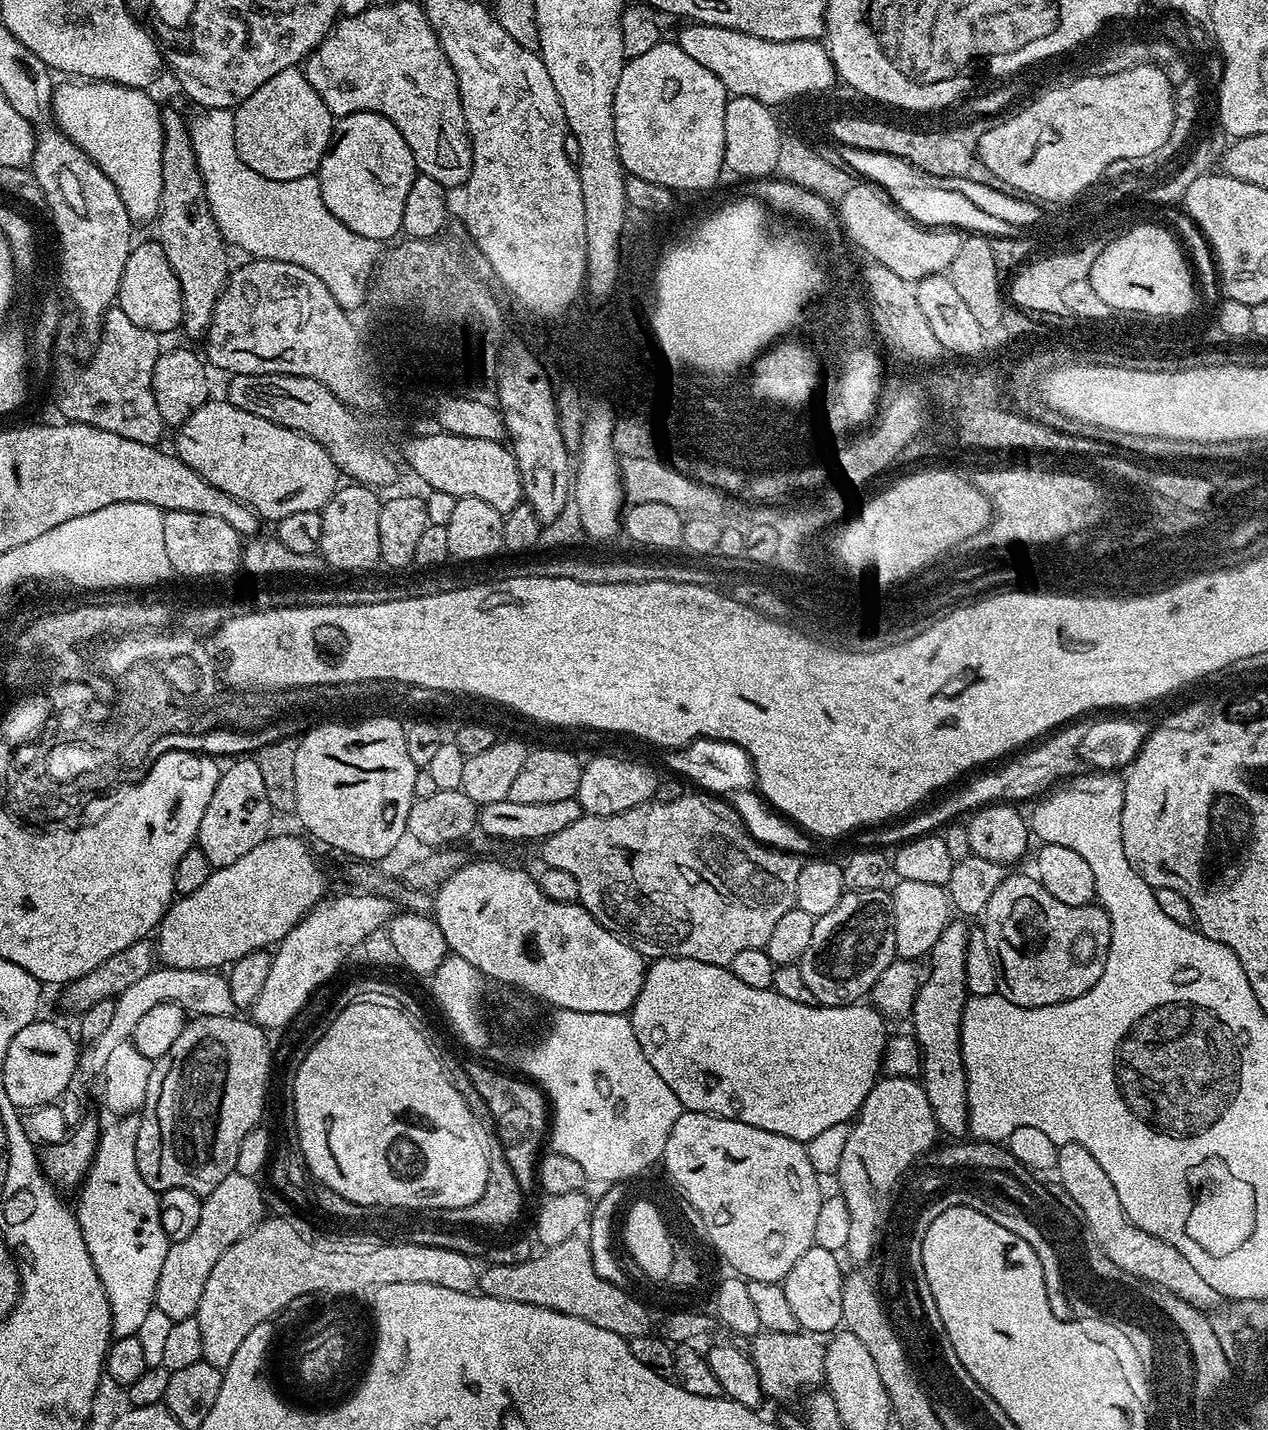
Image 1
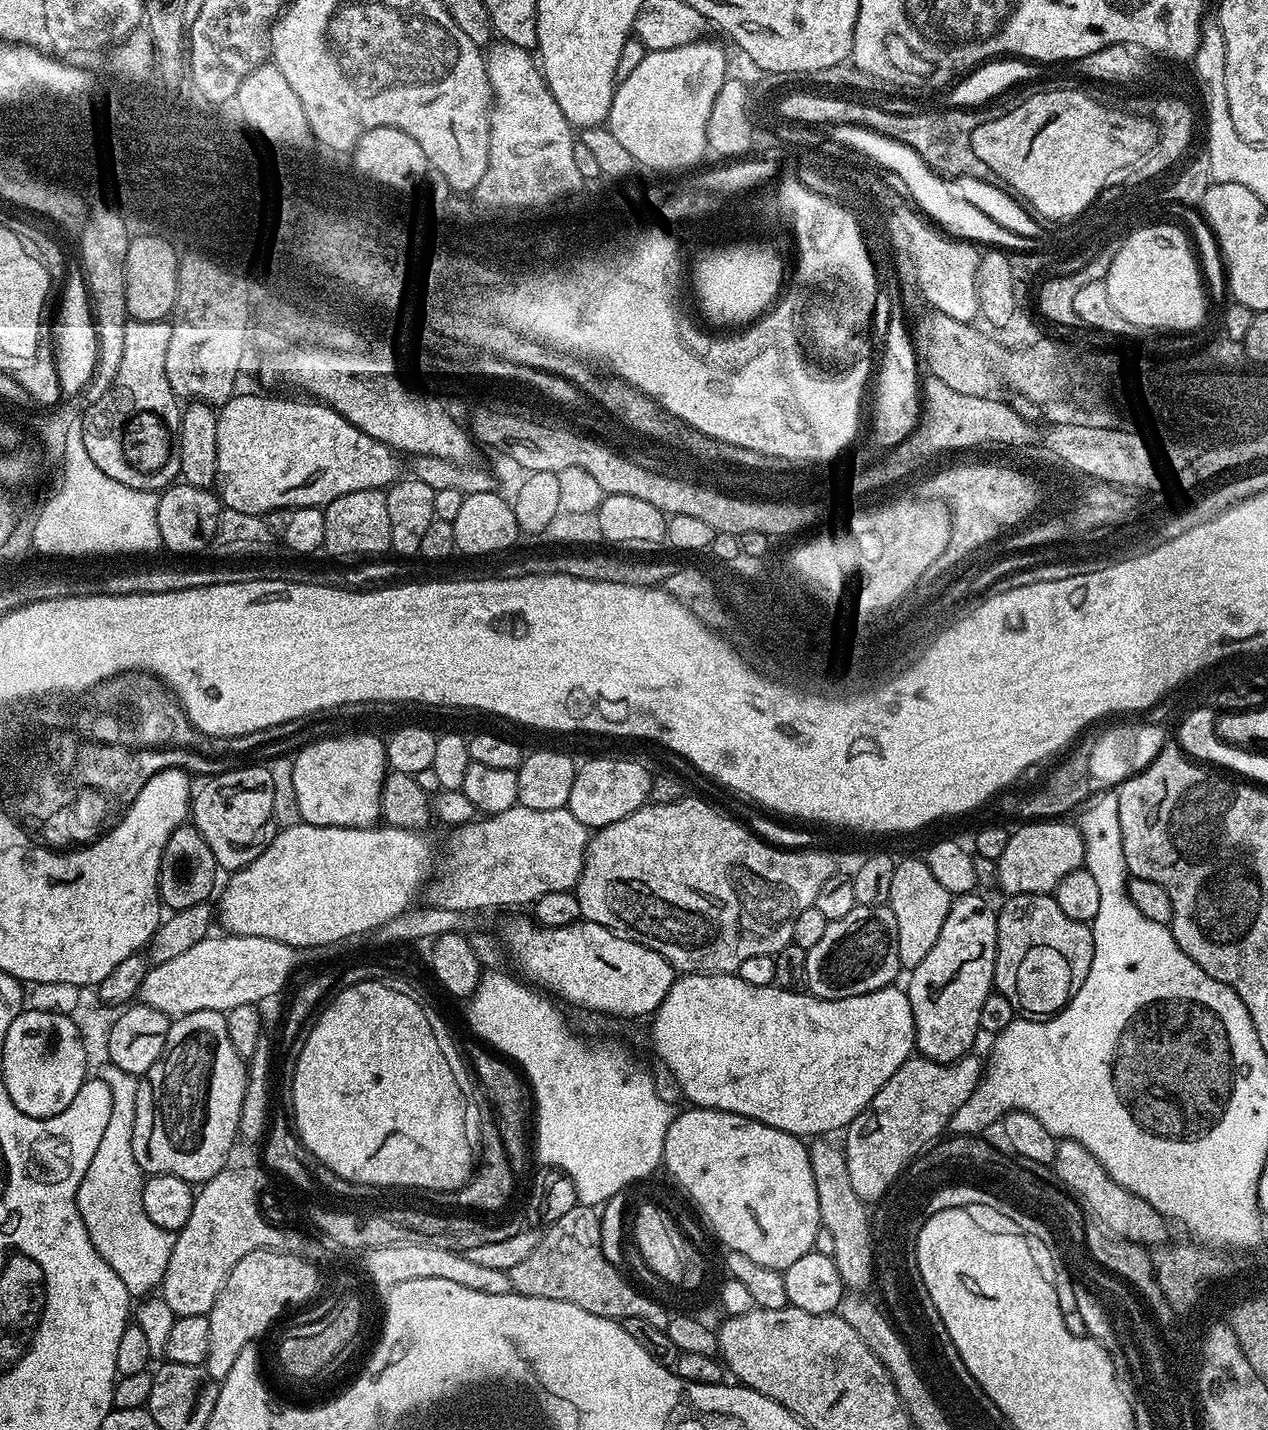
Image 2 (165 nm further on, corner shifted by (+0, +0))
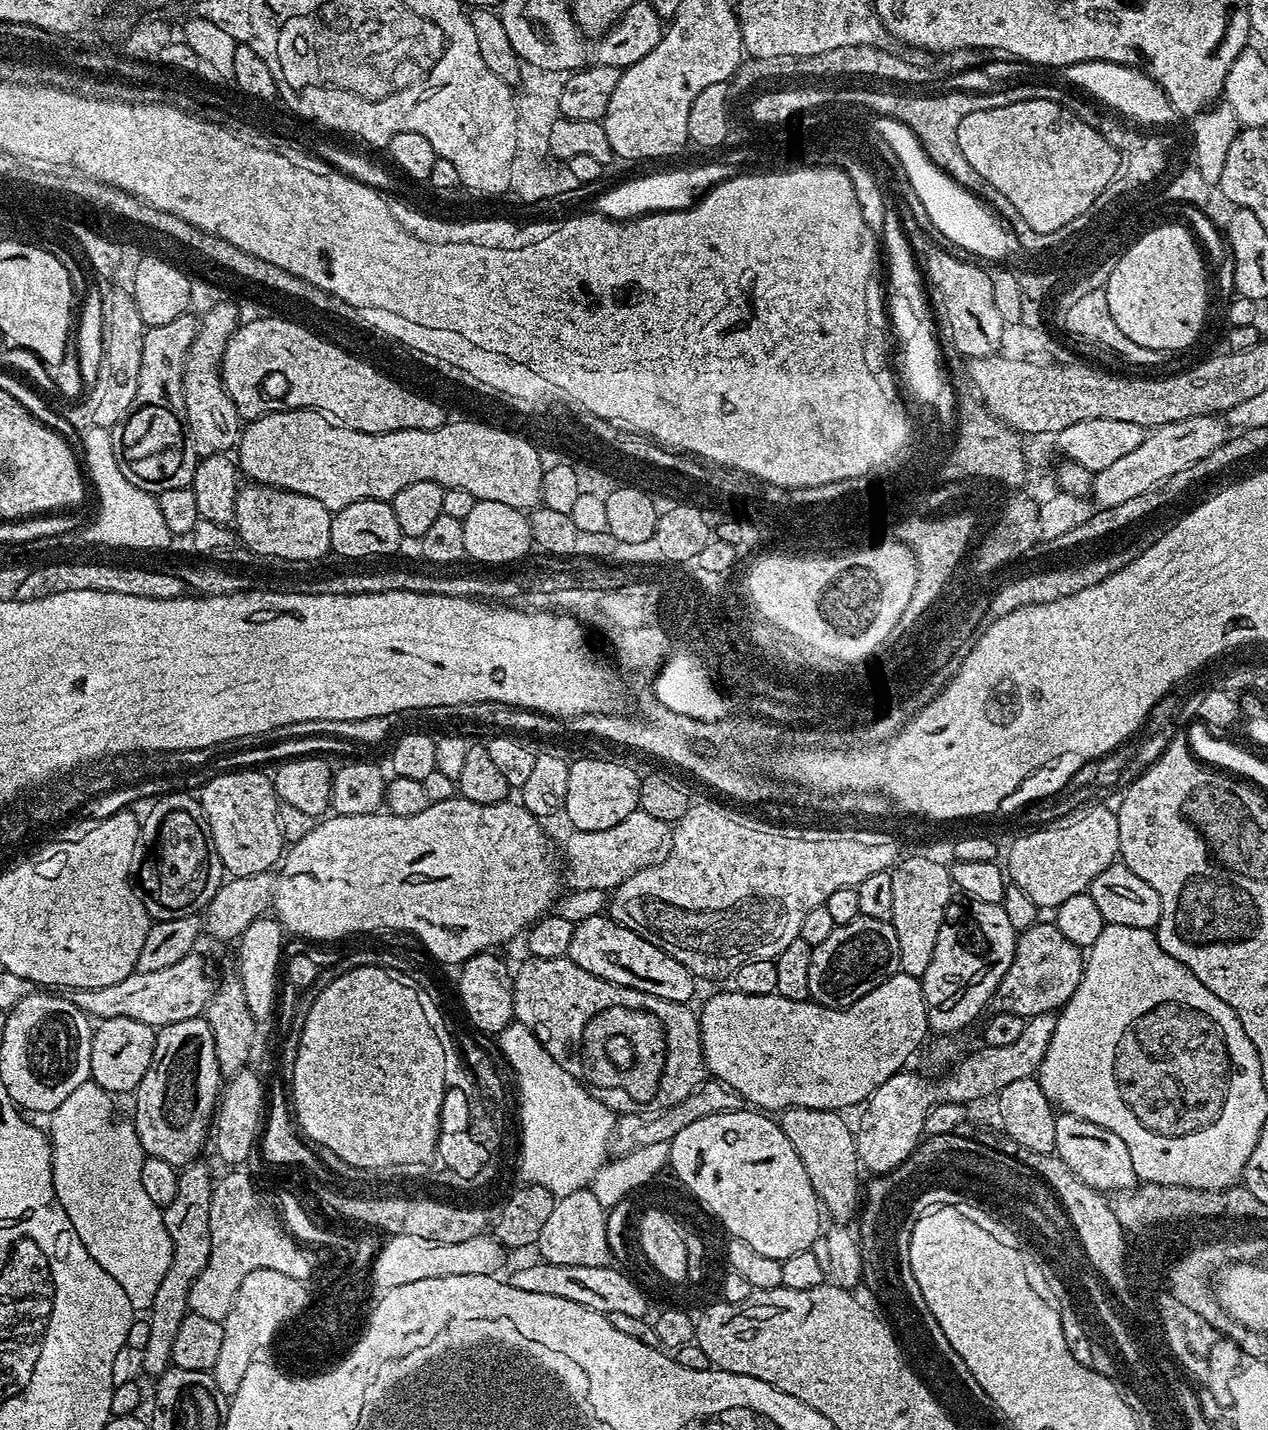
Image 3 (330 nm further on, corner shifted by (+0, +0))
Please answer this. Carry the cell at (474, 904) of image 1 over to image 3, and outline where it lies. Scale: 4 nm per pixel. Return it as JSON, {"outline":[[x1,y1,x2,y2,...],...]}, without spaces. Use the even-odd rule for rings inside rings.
{"outline":[[607,914,591,916,575,926,567,957,582,966,582,970,590,970,590,974,606,978,606,982,654,994,654,998,666,998,679,1004,691,1001,691,996,696,992,696,984,698,985,697,977,686,970,686,966,682,966,678,958,670,958,666,950,654,946,654,942,646,942,646,938,634,934,634,930,622,926]]}

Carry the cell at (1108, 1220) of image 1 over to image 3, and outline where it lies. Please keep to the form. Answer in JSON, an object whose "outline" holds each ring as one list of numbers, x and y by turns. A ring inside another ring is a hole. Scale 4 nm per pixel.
{"outline":[[1060,1114,1056,1117,1055,1133,1057,1134,1055,1156,1062,1158,1086,1186,1097,1187,1103,1193,1120,1191,1123,1188,1133,1189,1138,1182,1134,1162,1130,1162,1130,1150,1118,1134,1110,1134,1094,1122,1086,1122,1077,1116]]}

